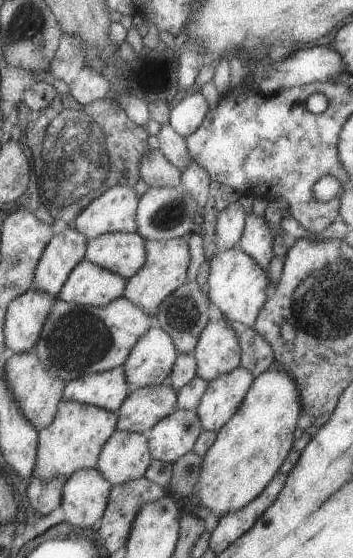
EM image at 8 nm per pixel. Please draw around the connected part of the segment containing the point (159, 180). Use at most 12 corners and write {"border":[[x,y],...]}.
{"border":[[159,149],[142,156],[147,187],[174,187],[180,170]]}

